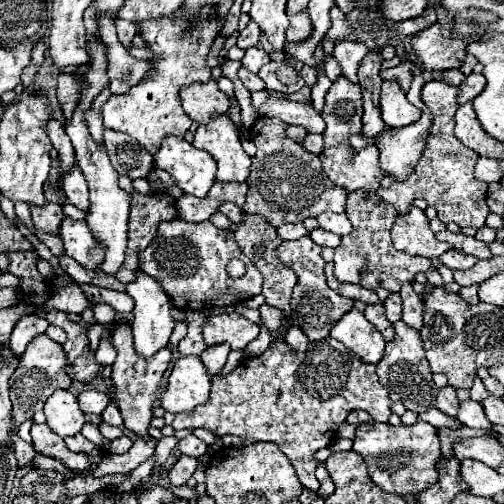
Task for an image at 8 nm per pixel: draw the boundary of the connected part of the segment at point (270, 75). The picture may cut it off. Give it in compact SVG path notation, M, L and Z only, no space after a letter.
M286 58L282 62L270 62L260 68L258 76L264 80L266 90L278 90L284 94L298 92L304 86L304 80L300 76L302 62L294 58Z

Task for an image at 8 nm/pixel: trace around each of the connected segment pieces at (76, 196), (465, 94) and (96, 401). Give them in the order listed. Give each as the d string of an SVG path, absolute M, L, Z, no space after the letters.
M74 166L62 178L62 188L64 188L66 196L68 196L68 204L72 204L78 210L82 210L84 214L88 214L88 184L86 184L82 172L78 170L78 166Z
M470 74L458 88L460 88L458 104L466 104L468 100L474 100L484 90L484 76L482 74Z
M86 390L78 396L78 402L84 414L102 414L104 408L110 404L110 396L98 390Z

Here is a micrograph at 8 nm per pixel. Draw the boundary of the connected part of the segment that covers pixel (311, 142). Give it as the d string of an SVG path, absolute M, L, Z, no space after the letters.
M308 134L302 144L304 144L306 150L310 150L314 154L320 154L324 150L324 138L322 138L322 134Z

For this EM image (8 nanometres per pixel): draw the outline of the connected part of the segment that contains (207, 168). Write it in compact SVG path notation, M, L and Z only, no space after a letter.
M168 136L154 154L154 166L166 170L182 192L198 198L204 198L216 182L216 160L184 138Z

